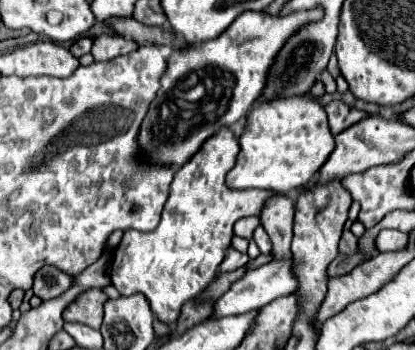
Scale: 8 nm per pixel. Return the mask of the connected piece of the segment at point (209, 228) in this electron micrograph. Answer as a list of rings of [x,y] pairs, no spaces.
[[[220,129],[218,135],[210,137],[200,151],[184,165],[176,171],[172,187],[170,187],[170,197],[164,205],[162,211],[162,219],[158,223],[158,227],[150,233],[142,233],[142,231],[126,231],[122,243],[118,245],[118,249],[114,251],[114,271],[112,271],[112,283],[114,287],[122,293],[122,295],[134,295],[134,293],[142,293],[154,315],[166,323],[166,325],[176,325],[180,309],[186,301],[194,299],[196,295],[200,295],[218,275],[218,267],[226,257],[226,251],[230,247],[230,237],[234,237],[234,223],[242,217],[248,215],[258,215],[264,201],[268,197],[272,197],[270,191],[234,191],[226,187],[226,173],[230,171],[230,167],[234,167],[234,159],[238,155],[238,139],[230,129]]]

